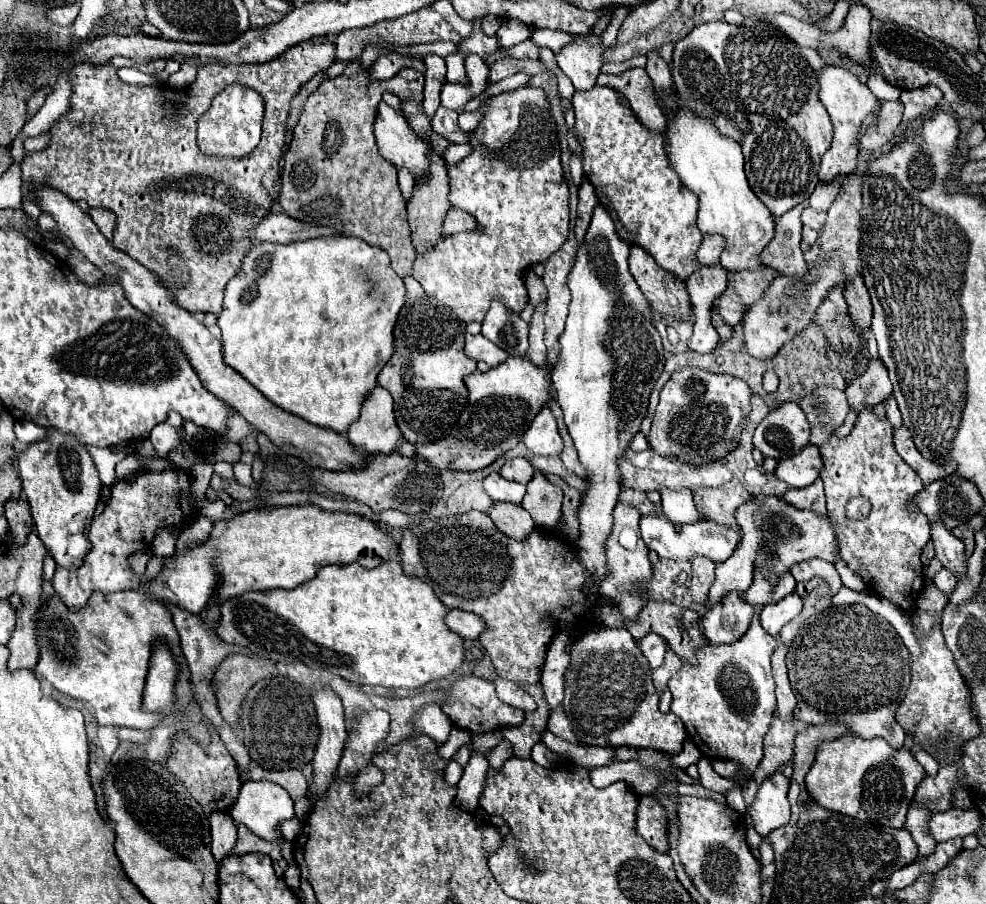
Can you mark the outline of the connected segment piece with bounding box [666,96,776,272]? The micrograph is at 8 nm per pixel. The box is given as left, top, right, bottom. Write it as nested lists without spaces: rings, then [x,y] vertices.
[[[674,96],[676,120],[666,130],[666,152],[672,168],[678,172],[682,184],[690,188],[698,200],[698,228],[704,236],[722,236],[726,246],[720,254],[722,268],[730,272],[760,270],[760,252],[770,244],[776,232],[776,218],[756,198],[744,176],[744,156],[740,144],[722,136],[708,120],[698,120],[690,112],[682,112]]]

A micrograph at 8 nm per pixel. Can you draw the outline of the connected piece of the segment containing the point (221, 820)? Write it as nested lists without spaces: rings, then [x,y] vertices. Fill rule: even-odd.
[[[228,812],[210,814],[210,832],[212,832],[212,854],[220,862],[236,844],[236,826]]]

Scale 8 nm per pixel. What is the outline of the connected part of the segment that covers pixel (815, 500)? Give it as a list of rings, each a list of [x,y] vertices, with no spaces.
[[[818,478],[812,486],[808,488],[800,488],[800,490],[788,490],[784,496],[782,496],[784,502],[788,502],[790,506],[794,508],[800,508],[800,510],[814,510],[818,512],[820,516],[826,516],[826,502],[824,502],[824,486],[822,486],[822,480]]]

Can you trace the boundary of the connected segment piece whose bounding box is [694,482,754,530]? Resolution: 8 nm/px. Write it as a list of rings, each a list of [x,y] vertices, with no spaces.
[[[728,482],[722,488],[700,488],[694,492],[694,504],[702,516],[736,530],[738,524],[734,520],[734,512],[740,504],[752,498],[754,496],[750,496],[740,482]]]

